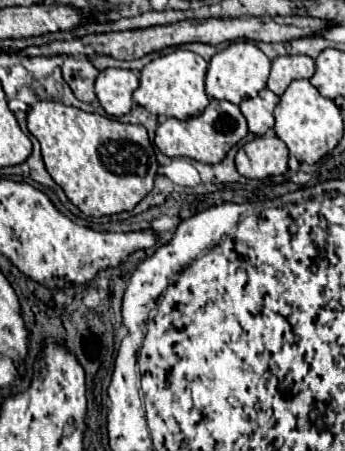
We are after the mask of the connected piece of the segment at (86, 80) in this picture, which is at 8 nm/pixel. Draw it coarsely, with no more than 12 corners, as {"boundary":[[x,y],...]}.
{"boundary":[[65,57],[61,71],[79,101],[95,99],[99,71],[87,57]]}

